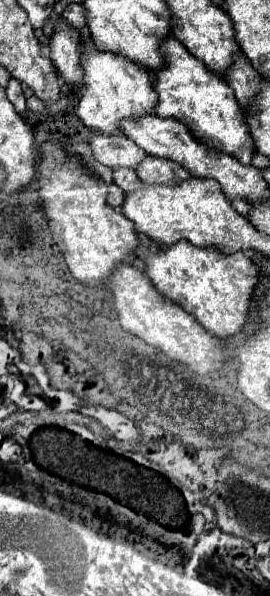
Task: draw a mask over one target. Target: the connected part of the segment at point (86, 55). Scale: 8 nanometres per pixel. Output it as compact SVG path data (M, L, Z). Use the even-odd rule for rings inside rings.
M79 39L81 43L81 67L83 67L83 85L81 97L77 103L77 117L93 131L119 133L119 121L125 117L139 117L153 113L157 103L157 93L151 85L151 73L123 55L97 49L93 39Z

